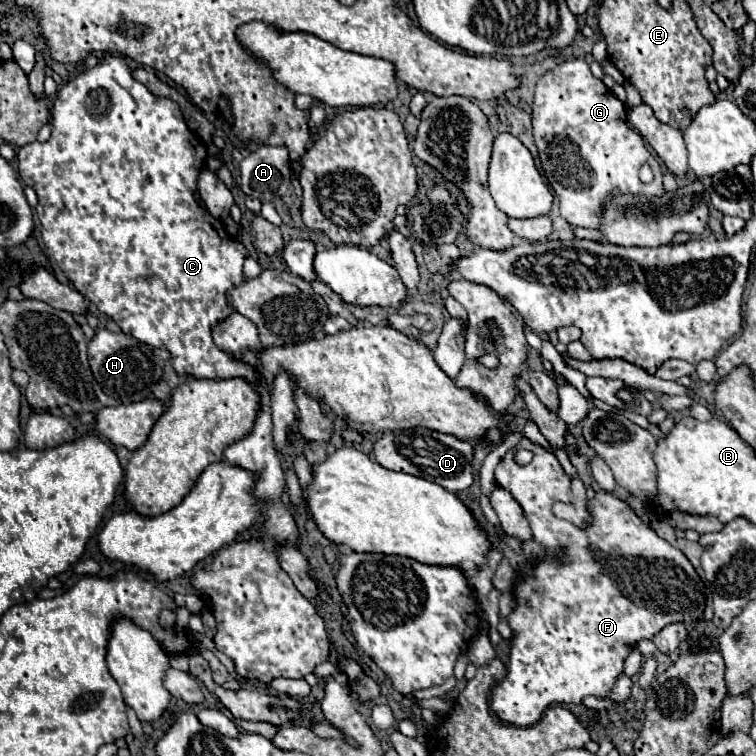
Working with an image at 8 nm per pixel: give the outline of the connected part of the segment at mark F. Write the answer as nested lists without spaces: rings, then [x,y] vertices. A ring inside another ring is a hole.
[[[523,437],[513,449],[505,453],[495,469],[497,485],[511,491],[517,503],[523,507],[525,517],[531,523],[533,537],[543,547],[561,551],[565,549],[563,561],[543,559],[531,567],[529,573],[521,573],[515,585],[517,607],[509,615],[509,625],[513,629],[511,657],[507,675],[491,691],[491,711],[493,715],[517,727],[535,725],[543,711],[553,703],[581,703],[583,697],[607,695],[619,673],[623,673],[623,661],[633,651],[639,639],[651,639],[665,625],[681,621],[697,621],[705,611],[705,585],[691,561],[665,539],[661,539],[649,525],[645,525],[635,511],[613,493],[599,491],[593,501],[589,501],[589,521],[587,529],[579,529],[573,523],[553,515],[551,505],[555,501],[571,503],[571,479],[565,475],[557,457],[545,451],[541,445],[533,445]],[[519,449],[533,451],[533,461],[519,465],[515,453]]]

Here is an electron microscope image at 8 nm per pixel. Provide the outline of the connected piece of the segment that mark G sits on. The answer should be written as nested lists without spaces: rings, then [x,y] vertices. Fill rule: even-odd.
[[[583,59],[559,63],[537,83],[533,137],[545,175],[559,197],[559,211],[571,225],[599,229],[603,203],[611,195],[633,193],[661,197],[665,193],[661,167],[645,149],[641,135],[629,129],[625,105],[601,79],[591,75]],[[643,163],[649,163],[655,175],[649,185],[639,179]]]

